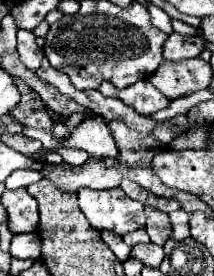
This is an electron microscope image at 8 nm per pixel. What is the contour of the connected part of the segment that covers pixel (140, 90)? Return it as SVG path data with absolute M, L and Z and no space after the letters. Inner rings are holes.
M140 80L124 90L112 86L112 82L102 82L100 88L98 88L104 96L114 96L114 98L120 98L124 104L132 106L134 110L138 110L140 114L154 114L162 108L166 108L170 102L168 98L164 98L164 94L160 94L152 84L150 80Z

